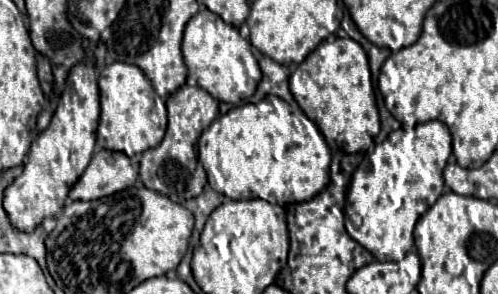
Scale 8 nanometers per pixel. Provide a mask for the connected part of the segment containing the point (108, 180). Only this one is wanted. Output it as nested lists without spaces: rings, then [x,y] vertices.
[[[100,149],[92,155],[90,165],[70,189],[70,199],[90,201],[132,187],[138,177],[138,170],[137,159],[124,153]]]

